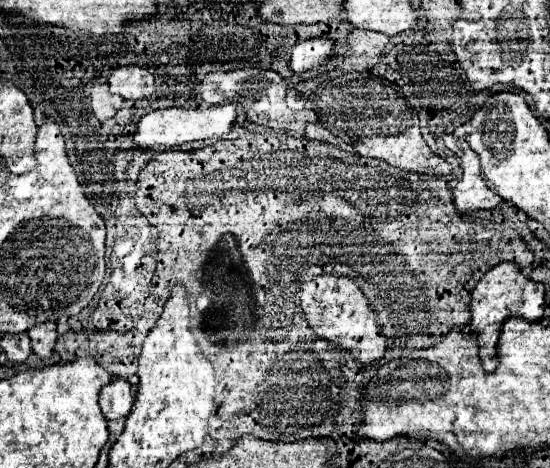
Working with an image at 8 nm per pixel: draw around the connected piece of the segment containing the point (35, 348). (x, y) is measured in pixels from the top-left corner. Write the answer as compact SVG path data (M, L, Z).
M44 323L44 325L36 325L36 329L28 331L28 337L32 341L32 351L34 355L38 355L40 359L48 359L54 351L54 343L58 339L56 333L56 323Z

